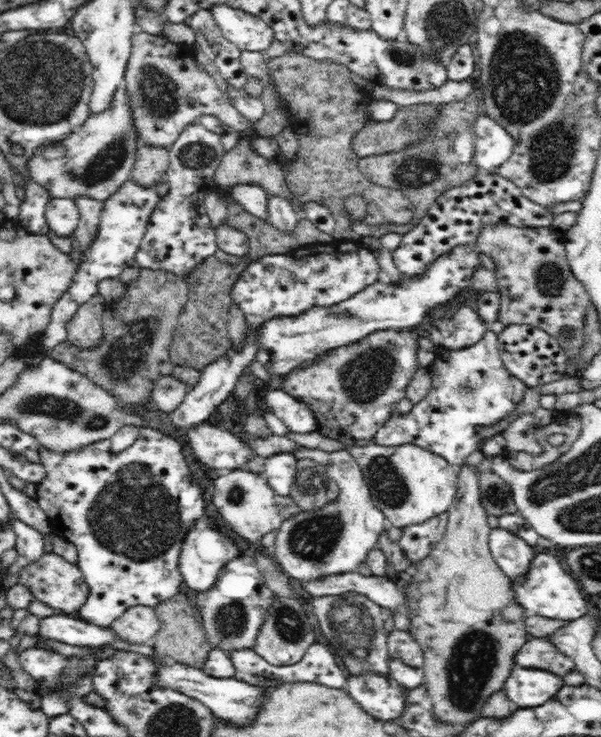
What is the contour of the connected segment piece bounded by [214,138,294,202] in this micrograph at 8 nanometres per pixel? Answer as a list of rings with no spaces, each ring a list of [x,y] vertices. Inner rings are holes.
[[[240,138],[233,149],[226,151],[222,156],[222,162],[214,174],[215,189],[222,191],[228,187],[234,187],[238,184],[258,185],[270,197],[282,197],[290,202],[294,196],[286,183],[287,171],[282,169],[278,162],[270,161],[258,154],[246,138]]]

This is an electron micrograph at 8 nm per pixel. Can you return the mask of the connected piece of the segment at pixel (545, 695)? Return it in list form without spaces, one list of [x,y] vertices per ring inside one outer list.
[[[515,666],[503,690],[518,708],[535,708],[551,700],[564,686],[563,678],[552,672]]]

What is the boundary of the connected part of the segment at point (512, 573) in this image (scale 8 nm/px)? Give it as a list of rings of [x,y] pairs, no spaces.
[[[500,527],[491,529],[489,549],[502,572],[512,580],[524,577],[537,551],[524,539]]]

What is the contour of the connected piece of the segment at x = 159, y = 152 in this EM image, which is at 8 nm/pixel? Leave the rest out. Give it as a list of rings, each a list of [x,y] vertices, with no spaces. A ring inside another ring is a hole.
[[[142,144],[136,155],[130,180],[144,187],[155,188],[159,182],[163,181],[168,167],[168,148]]]

